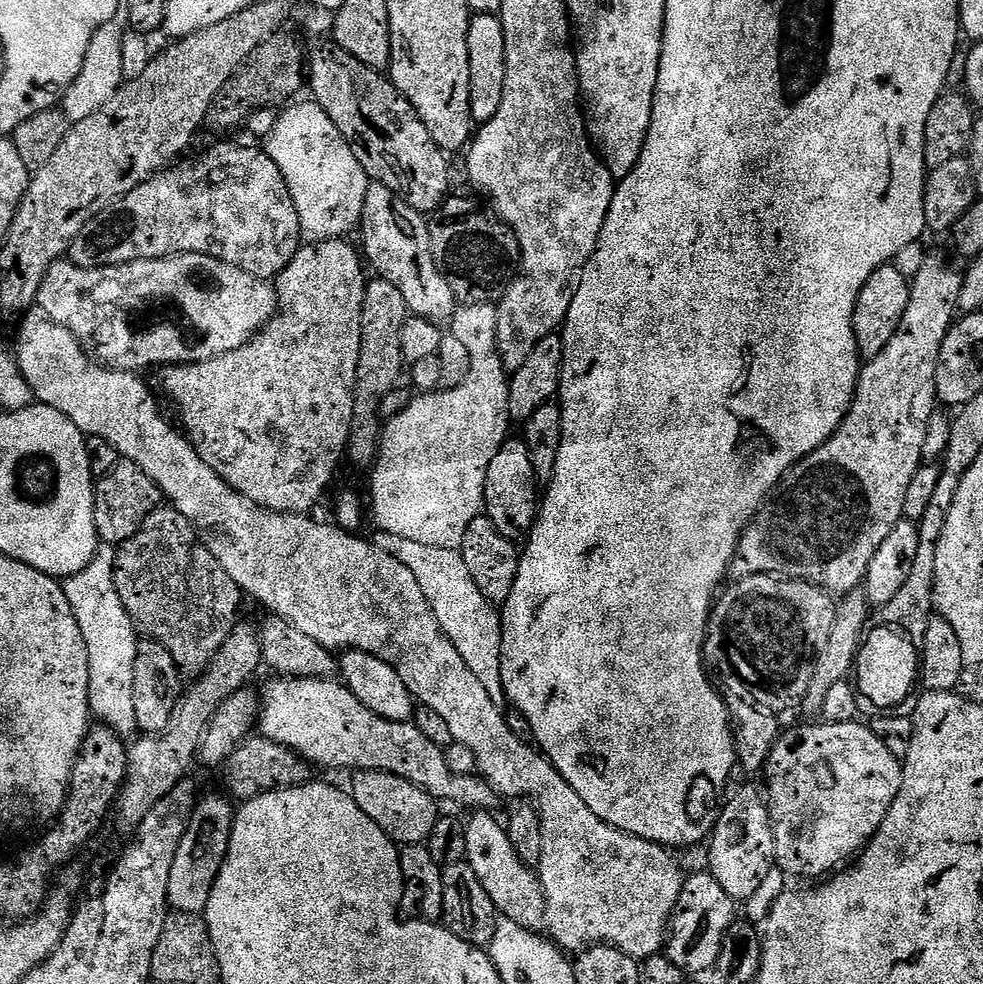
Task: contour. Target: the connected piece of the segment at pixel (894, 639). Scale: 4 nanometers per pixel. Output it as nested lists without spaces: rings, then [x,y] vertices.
[[[895,628],[871,629],[867,633],[860,649],[864,651],[861,655],[858,652],[854,656],[854,687],[865,701],[869,700],[876,708],[896,708],[899,704],[904,704],[908,700],[908,695],[912,692],[912,687],[918,684],[921,679],[920,674],[920,652],[917,645],[913,644],[909,636]]]

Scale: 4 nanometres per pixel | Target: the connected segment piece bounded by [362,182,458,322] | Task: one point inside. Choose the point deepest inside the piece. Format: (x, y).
(399, 245)

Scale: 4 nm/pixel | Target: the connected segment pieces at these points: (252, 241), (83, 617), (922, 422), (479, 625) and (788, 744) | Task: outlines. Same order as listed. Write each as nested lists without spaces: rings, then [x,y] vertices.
[[[212,144],[197,160],[189,164],[177,163],[167,170],[161,170],[149,180],[144,180],[134,190],[108,204],[96,217],[90,221],[83,230],[72,239],[70,245],[70,260],[78,267],[84,268],[108,268],[111,264],[129,264],[135,260],[161,260],[164,256],[179,256],[181,252],[197,252],[203,256],[214,256],[225,260],[227,264],[238,266],[246,270],[246,274],[259,276],[261,280],[268,282],[280,275],[280,271],[294,258],[294,254],[302,246],[300,235],[300,215],[295,206],[291,190],[287,186],[287,180],[282,176],[282,170],[278,168],[274,158],[268,156],[267,151],[256,148],[247,148],[244,144]]]
[[[108,546],[101,547],[85,567],[75,575],[67,577],[63,589],[74,610],[78,630],[82,630],[82,638],[86,642],[86,654],[92,675],[88,687],[91,715],[95,719],[97,716],[100,719],[97,721],[103,722],[107,727],[121,730],[120,728],[128,727],[131,729],[136,722],[132,691],[140,644],[136,626],[132,623],[130,614],[126,614],[126,606],[122,606],[122,598],[118,598],[115,568],[115,551]]]
[[[928,258],[916,276],[911,277],[906,314],[902,314],[902,323],[894,338],[861,367],[852,404],[836,431],[818,446],[818,450],[793,464],[776,485],[774,495],[760,505],[752,523],[744,527],[730,565],[733,577],[779,576],[805,580],[840,598],[857,591],[865,583],[875,552],[904,519],[906,490],[910,490],[910,482],[914,482],[922,467],[920,459],[928,444],[928,423],[932,420],[938,395],[936,371],[940,365],[940,351],[958,316],[962,279],[960,272],[947,266],[944,260]]]
[[[468,568],[466,569],[466,582],[462,582],[462,580],[464,578],[460,578],[458,586],[454,584],[454,586],[438,588],[438,586],[434,586],[430,582],[426,584],[422,578],[418,578],[418,586],[422,586],[422,594],[426,594],[444,633],[450,638],[450,642],[454,642],[458,654],[462,654],[462,662],[466,662],[466,666],[470,666],[470,670],[474,670],[478,682],[482,682],[482,686],[486,686],[486,694],[490,694],[492,701],[495,704],[503,705],[506,697],[500,669],[502,616],[484,597],[482,590],[478,590]]]
[[[856,720],[819,723],[781,731],[762,769],[762,777],[768,783],[766,807],[776,847],[775,867],[788,876],[824,878],[851,861],[882,826],[904,778],[901,757],[888,747],[879,731],[871,732]]]

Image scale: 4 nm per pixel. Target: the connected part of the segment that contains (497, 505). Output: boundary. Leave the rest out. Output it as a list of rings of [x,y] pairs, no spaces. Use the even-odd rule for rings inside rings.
[[[523,439],[505,440],[498,454],[494,454],[494,462],[490,462],[484,491],[484,512],[492,519],[494,526],[498,526],[503,536],[517,538],[516,536],[523,537],[531,533],[538,515],[536,483],[538,477],[534,470],[534,462],[530,462],[530,454],[526,450]]]

